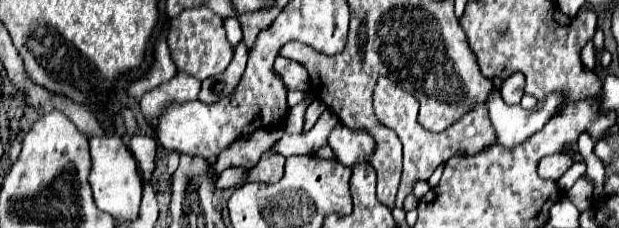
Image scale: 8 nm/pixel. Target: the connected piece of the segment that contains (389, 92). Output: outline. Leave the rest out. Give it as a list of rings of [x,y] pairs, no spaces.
[[[379,77],[373,93],[373,111],[377,119],[385,125],[391,127],[397,137],[401,139],[403,147],[403,175],[401,175],[401,187],[397,193],[397,207],[403,207],[405,197],[413,191],[413,185],[417,181],[427,181],[431,173],[445,163],[447,159],[455,155],[475,155],[491,145],[495,145],[495,131],[491,127],[491,121],[487,117],[487,105],[481,103],[479,107],[473,107],[465,117],[455,121],[451,127],[447,127],[443,133],[433,133],[423,129],[417,123],[417,99],[397,87],[389,77]]]

